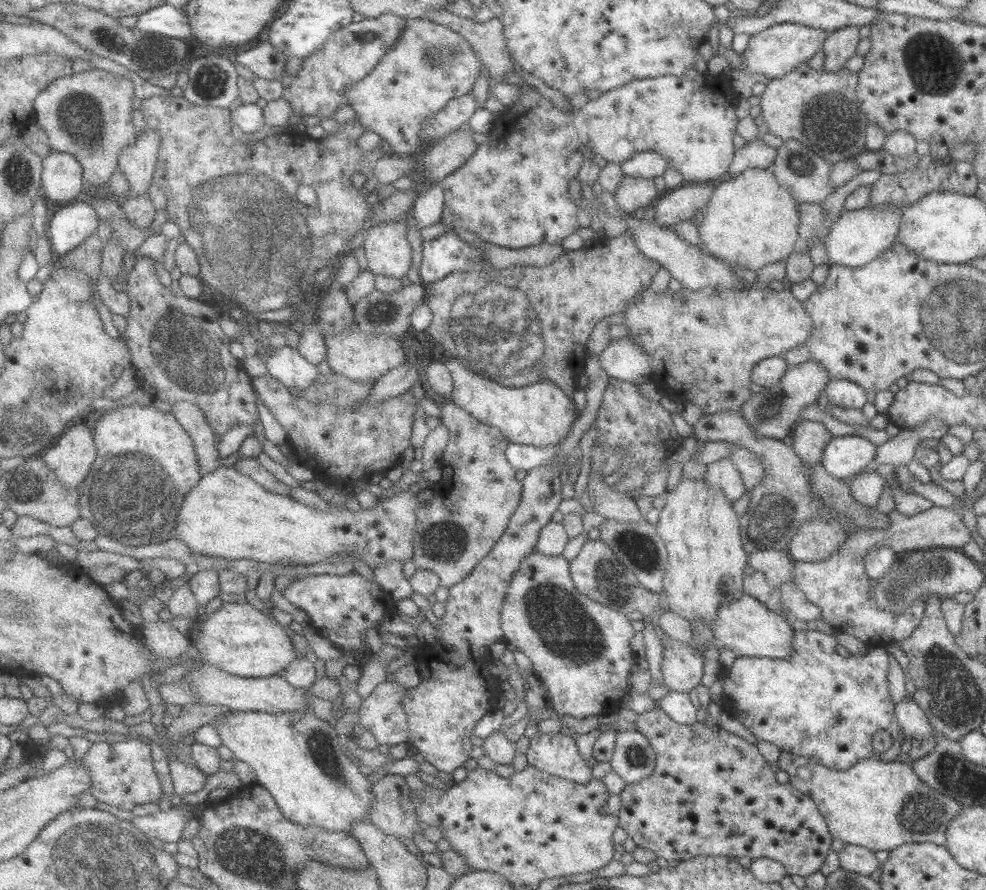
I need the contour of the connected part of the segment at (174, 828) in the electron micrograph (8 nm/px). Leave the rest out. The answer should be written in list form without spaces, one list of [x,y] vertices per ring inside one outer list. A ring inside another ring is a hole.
[[[171,807],[168,811],[160,811],[156,814],[145,816],[133,816],[130,821],[146,834],[150,839],[158,838],[164,842],[181,841],[183,828],[187,824],[187,819],[181,811]]]

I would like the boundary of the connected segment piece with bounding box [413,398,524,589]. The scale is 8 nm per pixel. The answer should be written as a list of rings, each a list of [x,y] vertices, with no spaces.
[[[449,398],[444,399],[439,420],[441,424],[449,427],[450,441],[442,457],[443,477],[435,488],[436,497],[431,502],[422,504],[417,510],[418,528],[413,563],[417,569],[432,570],[439,574],[441,587],[451,589],[459,582],[465,581],[505,534],[520,505],[524,486],[522,481],[515,478],[517,472],[506,454],[510,440],[502,430],[477,420],[468,410]]]

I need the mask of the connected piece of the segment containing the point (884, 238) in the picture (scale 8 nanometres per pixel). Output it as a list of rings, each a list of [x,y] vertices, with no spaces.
[[[893,203],[850,211],[843,210],[832,222],[830,231],[823,242],[827,265],[857,268],[872,262],[897,241],[901,213],[902,207]]]

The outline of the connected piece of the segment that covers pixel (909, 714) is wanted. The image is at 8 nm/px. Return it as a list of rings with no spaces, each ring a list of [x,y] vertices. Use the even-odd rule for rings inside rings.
[[[911,697],[894,703],[894,715],[902,732],[908,734],[911,740],[933,740],[933,744],[937,742],[937,734],[929,725],[927,716]]]

